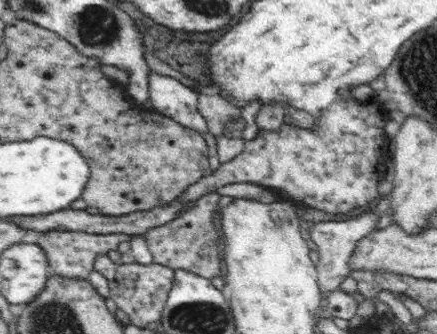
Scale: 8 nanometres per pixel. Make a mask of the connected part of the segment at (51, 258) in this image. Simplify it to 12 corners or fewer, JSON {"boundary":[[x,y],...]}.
{"boundary":[[52,230],[35,241],[49,271],[83,279],[127,233]]}

